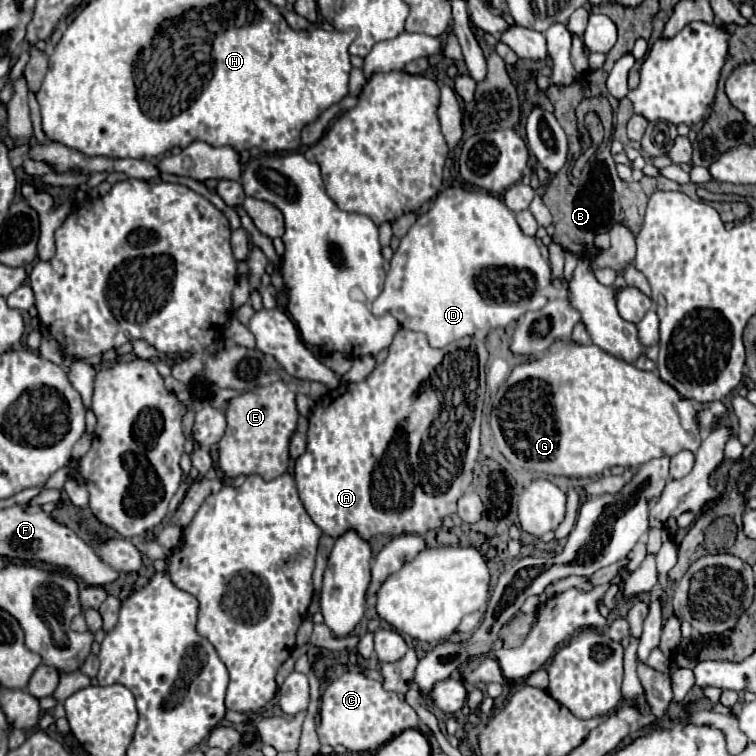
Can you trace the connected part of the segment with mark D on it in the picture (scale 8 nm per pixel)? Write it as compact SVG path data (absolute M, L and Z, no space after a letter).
M444 188L442 192L438 192L438 196L432 200L432 206L428 212L420 214L418 220L412 224L412 228L406 232L406 236L400 240L400 246L394 250L394 256L390 260L390 270L386 274L386 286L384 292L376 298L374 302L374 314L392 314L402 328L412 330L412 332L424 332L428 336L428 342L432 348L444 348L450 342L456 342L464 336L472 336L476 330L496 330L496 328L506 328L510 322L518 320L522 314L530 312L530 310L540 310L546 304L546 288L552 280L550 274L550 264L542 258L540 248L536 246L536 240L532 236L526 236L518 222L514 212L496 196L492 196L486 190L464 190L464 188Z

